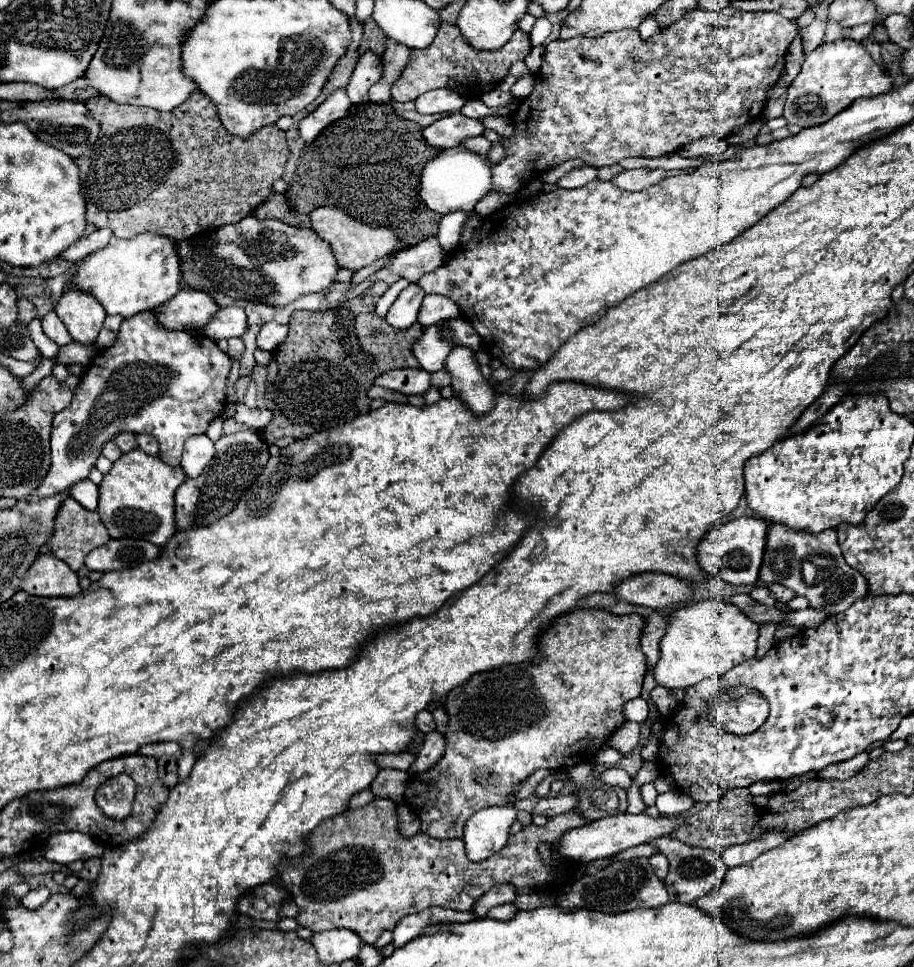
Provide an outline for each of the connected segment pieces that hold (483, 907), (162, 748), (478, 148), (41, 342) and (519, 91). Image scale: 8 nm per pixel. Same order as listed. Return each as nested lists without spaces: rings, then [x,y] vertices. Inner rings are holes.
[[[504,883],[504,885],[496,885],[492,887],[486,895],[482,895],[476,905],[472,907],[472,911],[478,917],[486,917],[486,911],[494,905],[504,905],[504,903],[512,903],[516,897],[516,887],[512,883]]]
[[[156,743],[156,745],[144,745],[136,751],[136,755],[148,757],[162,757],[162,755],[182,755],[183,749],[178,743]]]
[[[472,137],[472,139],[466,139],[466,141],[462,141],[460,143],[464,149],[468,149],[468,151],[474,151],[474,153],[478,153],[478,155],[486,155],[488,153],[488,149],[492,147],[492,143],[486,139],[486,137]]]
[[[34,319],[34,321],[28,325],[28,331],[30,331],[30,337],[32,337],[32,341],[36,343],[38,351],[42,353],[42,357],[54,357],[54,355],[58,353],[58,345],[44,335],[42,325],[40,325],[40,319]]]
[[[526,75],[526,77],[522,77],[522,79],[518,79],[514,83],[512,95],[518,97],[518,99],[522,99],[522,97],[528,97],[532,93],[532,89],[534,89],[534,75]]]

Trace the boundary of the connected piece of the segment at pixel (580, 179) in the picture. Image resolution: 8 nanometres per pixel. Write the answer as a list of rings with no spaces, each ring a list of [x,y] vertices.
[[[584,165],[584,167],[572,169],[570,173],[566,173],[556,185],[562,189],[578,189],[578,187],[584,187],[586,183],[590,183],[592,179],[596,179],[596,169]]]

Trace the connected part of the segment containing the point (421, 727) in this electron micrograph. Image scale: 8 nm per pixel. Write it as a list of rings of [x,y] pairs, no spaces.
[[[422,711],[422,713],[418,713],[418,715],[416,715],[416,727],[418,727],[418,731],[422,731],[422,733],[430,733],[430,731],[434,731],[436,725],[434,725],[432,713],[430,713],[430,711]]]

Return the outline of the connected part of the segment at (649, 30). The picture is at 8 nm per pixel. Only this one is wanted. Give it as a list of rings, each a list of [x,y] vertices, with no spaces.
[[[652,15],[652,17],[646,17],[646,19],[642,21],[642,25],[638,27],[638,31],[640,31],[640,35],[642,35],[644,39],[648,39],[650,35],[654,35],[658,29],[660,29],[660,23],[656,21],[654,15]]]

